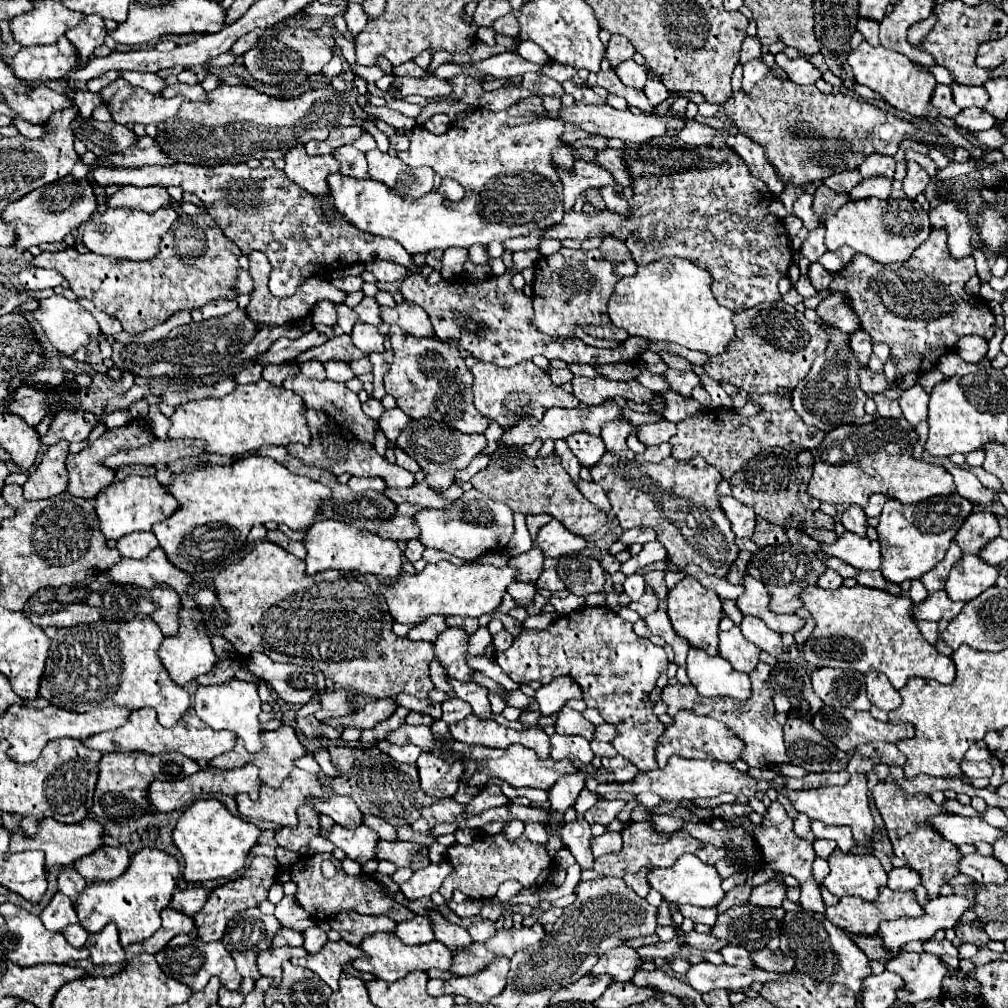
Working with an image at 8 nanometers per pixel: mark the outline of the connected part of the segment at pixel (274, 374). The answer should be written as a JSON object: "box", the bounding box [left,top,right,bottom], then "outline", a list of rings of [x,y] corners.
{"box":[262,365,300,387],"outline":[[[268,365],[265,366],[262,372],[262,378],[271,382],[275,386],[282,387],[284,380],[291,375],[296,375],[300,372],[298,365]]]}

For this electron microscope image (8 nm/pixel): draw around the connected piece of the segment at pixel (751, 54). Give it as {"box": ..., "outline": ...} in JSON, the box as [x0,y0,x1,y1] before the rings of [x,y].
{"box":[740,38,760,64],"outline":[[[746,38],[746,42],[742,44],[742,58],[740,58],[740,64],[746,64],[748,60],[752,58],[758,58],[760,56],[760,42],[758,38]]]}

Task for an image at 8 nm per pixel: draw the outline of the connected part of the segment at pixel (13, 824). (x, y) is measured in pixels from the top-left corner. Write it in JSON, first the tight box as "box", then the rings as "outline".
{"box":[2,812,104,868],"outline":[[[4,812],[2,822],[4,822],[2,826],[10,832],[10,850],[8,850],[8,854],[23,850],[42,850],[44,856],[46,856],[46,868],[52,868],[54,864],[56,866],[72,866],[72,862],[76,862],[76,858],[82,858],[82,856],[92,854],[94,850],[102,848],[104,830],[92,818],[84,818],[82,822],[76,822],[76,824],[62,824],[62,822],[56,822],[54,818],[44,818],[44,820],[40,820],[40,830],[32,837],[23,834],[23,830],[18,824],[20,822],[18,814]]]}

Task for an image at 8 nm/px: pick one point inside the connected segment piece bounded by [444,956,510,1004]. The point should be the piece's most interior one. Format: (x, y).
(480, 987)

